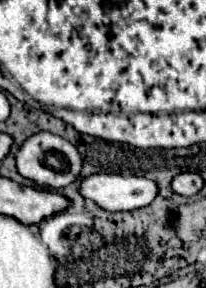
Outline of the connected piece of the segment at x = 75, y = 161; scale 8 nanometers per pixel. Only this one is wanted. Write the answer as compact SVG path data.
M38 132L32 138L28 138L22 144L22 148L18 150L18 154L16 154L16 166L18 166L18 172L24 178L34 180L36 184L50 186L50 188L64 188L64 186L72 184L80 176L82 156L76 150L76 146L72 146L62 136L56 136L52 132Z

